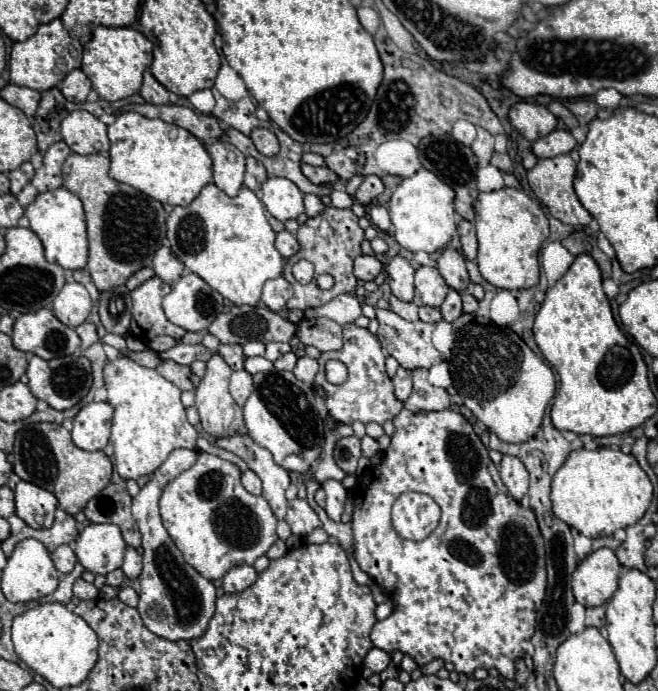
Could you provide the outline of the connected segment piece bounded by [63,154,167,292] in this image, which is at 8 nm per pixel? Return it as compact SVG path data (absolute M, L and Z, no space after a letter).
M71 154L63 164L63 186L79 196L85 206L89 232L89 272L99 292L127 282L137 270L151 266L153 254L165 240L163 204L139 190L109 178L109 158L105 154Z

